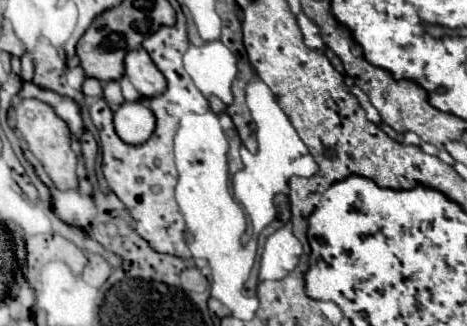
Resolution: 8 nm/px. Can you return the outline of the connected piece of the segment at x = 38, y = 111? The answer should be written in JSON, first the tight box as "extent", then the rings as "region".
{"extent":[16,100,78,190],"region":[[[22,100],[22,104],[16,108],[16,130],[22,134],[30,152],[40,160],[58,190],[78,188],[76,154],[70,150],[70,130],[66,122],[60,120],[48,104],[40,100]]]}

